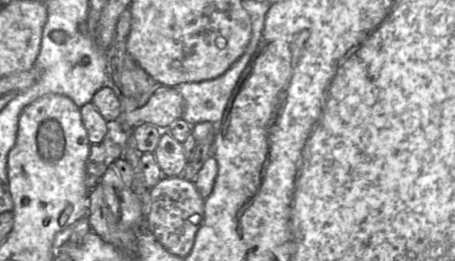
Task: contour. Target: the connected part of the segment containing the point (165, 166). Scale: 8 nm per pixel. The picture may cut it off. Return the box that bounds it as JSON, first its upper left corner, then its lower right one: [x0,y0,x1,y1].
[154,130,186,177]

